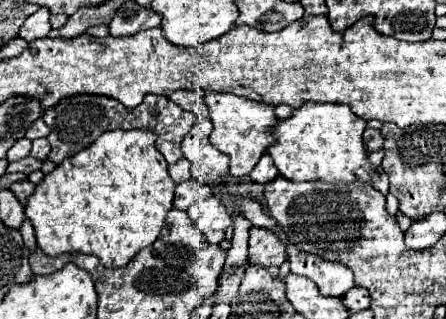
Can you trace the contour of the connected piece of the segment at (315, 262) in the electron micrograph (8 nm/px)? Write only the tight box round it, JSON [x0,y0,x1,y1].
[288,246,356,296]

